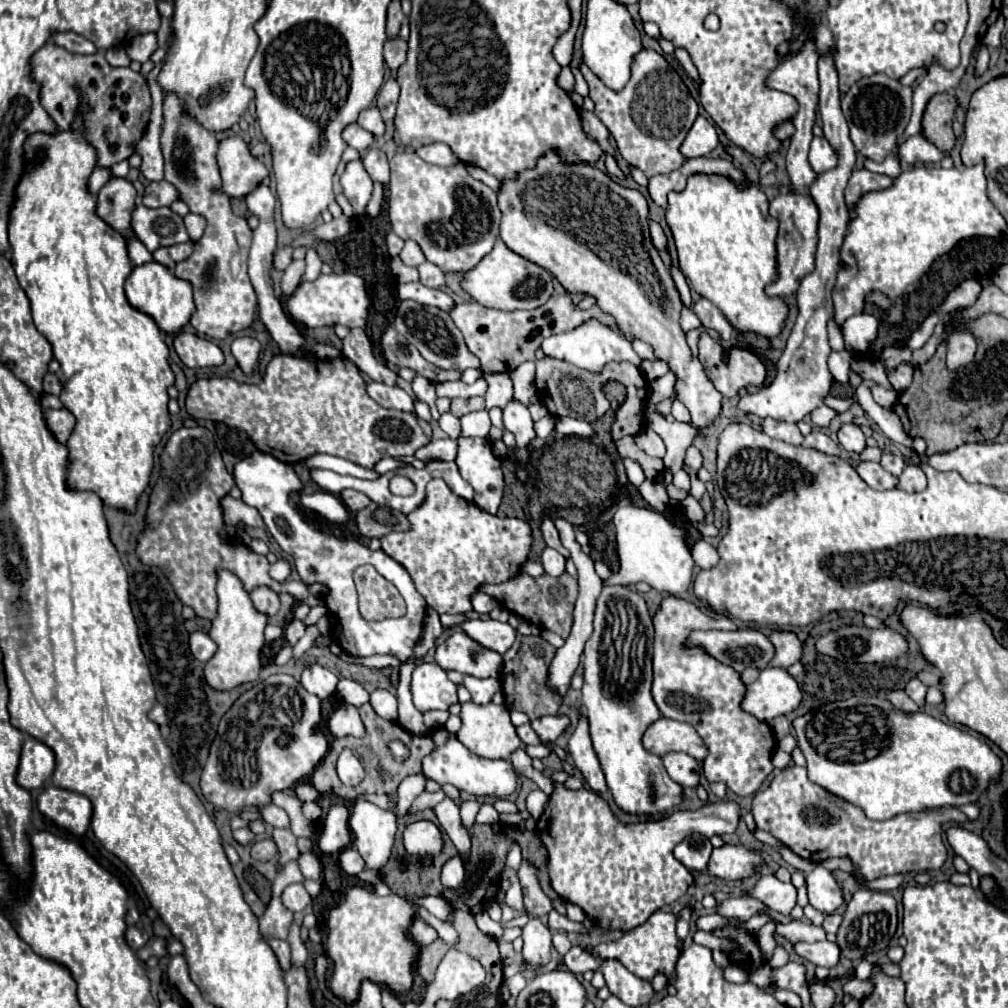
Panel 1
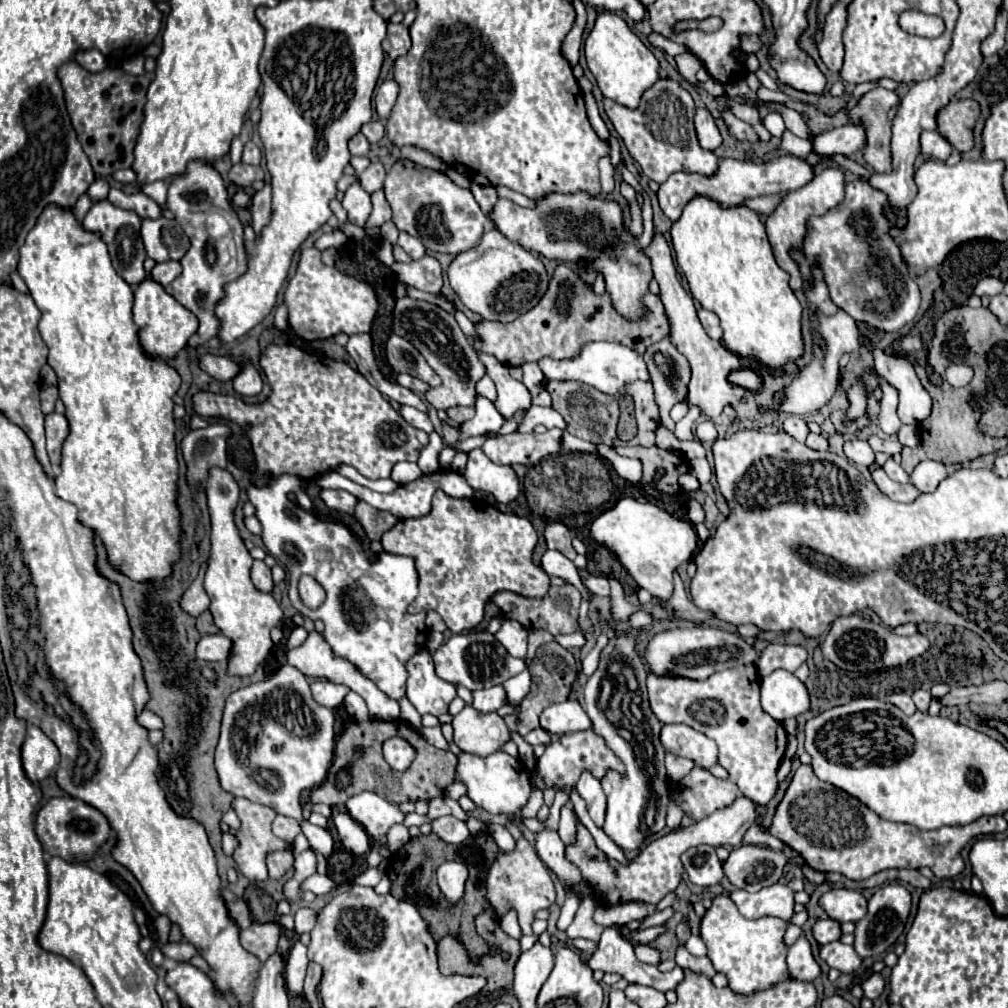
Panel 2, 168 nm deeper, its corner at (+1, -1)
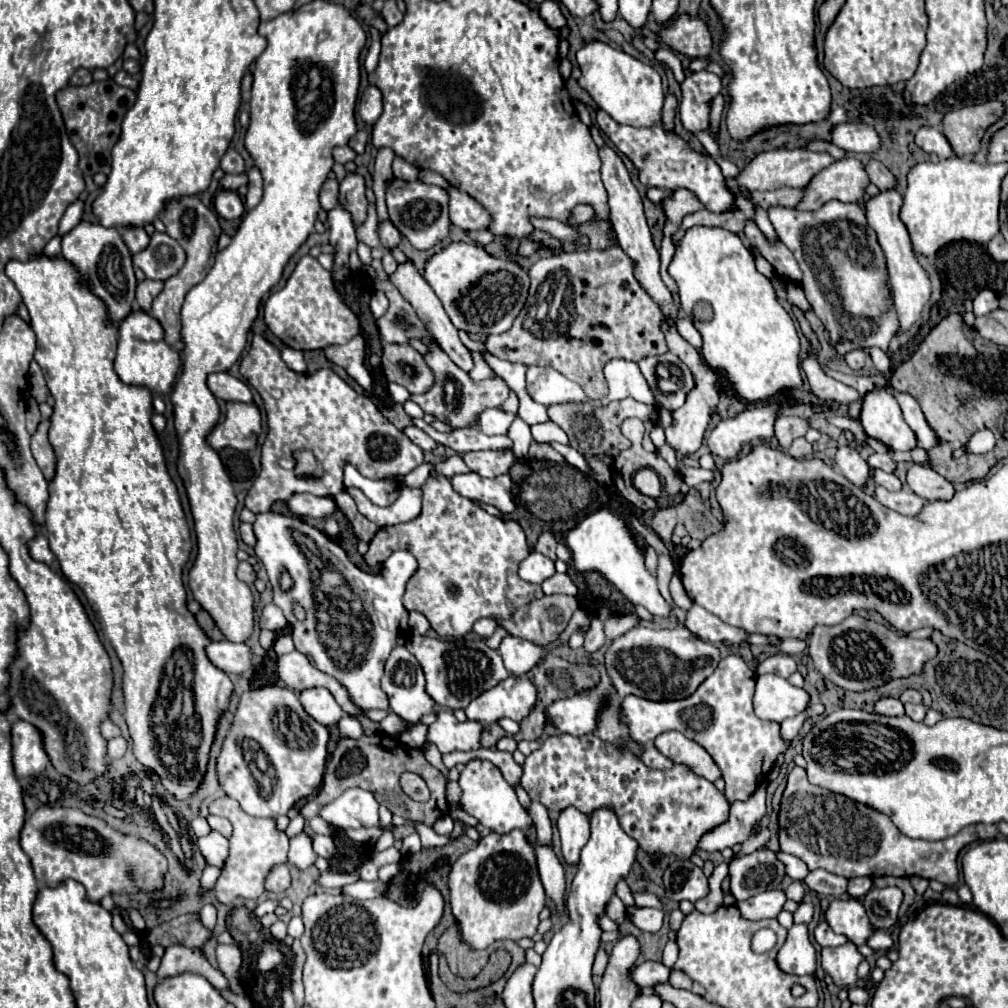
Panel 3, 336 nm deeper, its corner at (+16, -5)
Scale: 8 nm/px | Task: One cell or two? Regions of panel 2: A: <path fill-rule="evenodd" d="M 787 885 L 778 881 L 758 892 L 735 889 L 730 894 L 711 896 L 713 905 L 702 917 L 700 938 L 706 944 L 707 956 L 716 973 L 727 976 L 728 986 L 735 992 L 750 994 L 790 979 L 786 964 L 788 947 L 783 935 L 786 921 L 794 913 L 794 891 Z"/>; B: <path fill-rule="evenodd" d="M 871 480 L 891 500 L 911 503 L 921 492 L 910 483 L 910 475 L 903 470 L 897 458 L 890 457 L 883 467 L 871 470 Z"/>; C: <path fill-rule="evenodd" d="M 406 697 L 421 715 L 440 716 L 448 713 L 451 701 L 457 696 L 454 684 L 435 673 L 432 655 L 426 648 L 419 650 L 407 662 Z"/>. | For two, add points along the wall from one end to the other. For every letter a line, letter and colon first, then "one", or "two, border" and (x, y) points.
A: two, border (729, 894), (732, 902), (747, 918), (758, 918), (766, 914), (782, 918), (785, 921)
B: two, border (883, 467), (882, 469), (895, 481), (909, 483)
C: one

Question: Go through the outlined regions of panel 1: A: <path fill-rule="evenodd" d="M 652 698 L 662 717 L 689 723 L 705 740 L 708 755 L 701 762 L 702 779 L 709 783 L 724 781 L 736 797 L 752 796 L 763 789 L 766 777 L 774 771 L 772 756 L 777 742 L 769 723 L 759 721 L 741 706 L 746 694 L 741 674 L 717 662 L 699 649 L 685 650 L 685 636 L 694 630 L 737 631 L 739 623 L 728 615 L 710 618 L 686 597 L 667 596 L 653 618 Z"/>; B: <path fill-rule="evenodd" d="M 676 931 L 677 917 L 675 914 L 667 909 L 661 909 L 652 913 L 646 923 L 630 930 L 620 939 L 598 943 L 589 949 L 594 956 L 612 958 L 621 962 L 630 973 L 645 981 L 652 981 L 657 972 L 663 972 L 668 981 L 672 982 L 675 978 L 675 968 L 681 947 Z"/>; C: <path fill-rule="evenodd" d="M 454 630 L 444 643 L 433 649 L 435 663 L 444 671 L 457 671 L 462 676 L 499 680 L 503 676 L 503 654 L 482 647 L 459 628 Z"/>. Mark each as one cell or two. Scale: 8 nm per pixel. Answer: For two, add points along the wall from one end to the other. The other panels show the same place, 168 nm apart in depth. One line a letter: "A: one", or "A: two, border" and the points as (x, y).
A: one
B: one
C: one

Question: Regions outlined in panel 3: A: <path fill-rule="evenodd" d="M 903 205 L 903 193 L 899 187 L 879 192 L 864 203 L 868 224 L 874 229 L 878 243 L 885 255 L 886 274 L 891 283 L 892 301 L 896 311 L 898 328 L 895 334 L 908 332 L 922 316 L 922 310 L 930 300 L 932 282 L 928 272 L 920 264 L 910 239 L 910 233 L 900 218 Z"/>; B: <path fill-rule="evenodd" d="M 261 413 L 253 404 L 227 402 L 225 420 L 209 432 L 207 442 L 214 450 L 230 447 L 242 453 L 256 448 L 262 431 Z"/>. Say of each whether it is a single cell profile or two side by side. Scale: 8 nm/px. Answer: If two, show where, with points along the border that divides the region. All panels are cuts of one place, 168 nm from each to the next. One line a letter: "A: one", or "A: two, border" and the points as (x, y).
A: one
B: one

